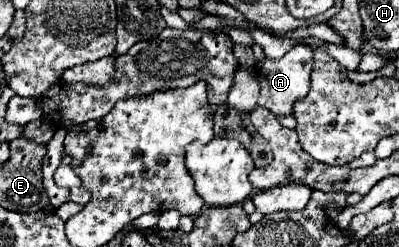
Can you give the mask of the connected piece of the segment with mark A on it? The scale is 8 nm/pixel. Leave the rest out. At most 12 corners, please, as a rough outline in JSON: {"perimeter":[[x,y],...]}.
{"perimeter":[[296,44],[256,68],[258,106],[290,116],[308,96],[314,52]]}

